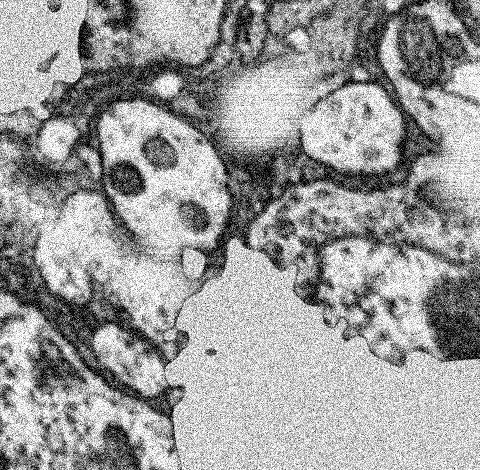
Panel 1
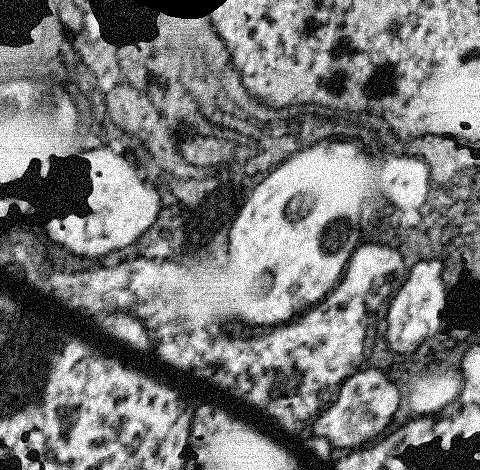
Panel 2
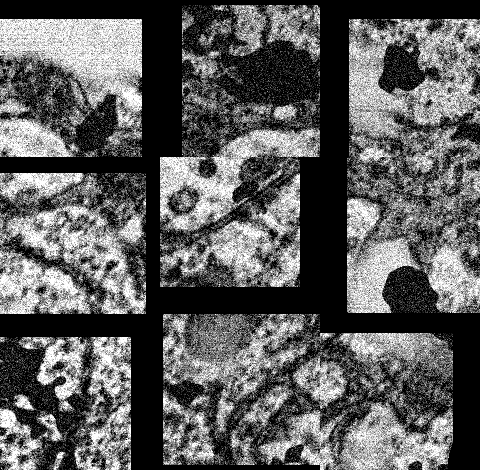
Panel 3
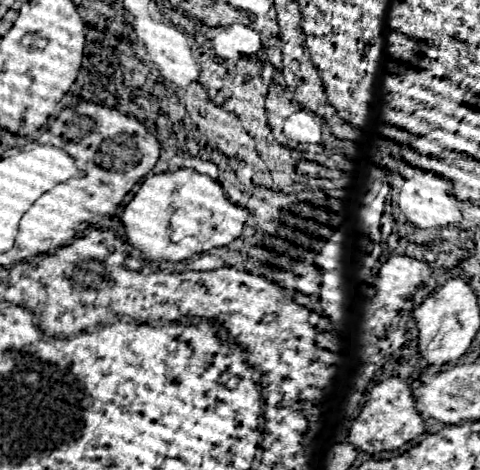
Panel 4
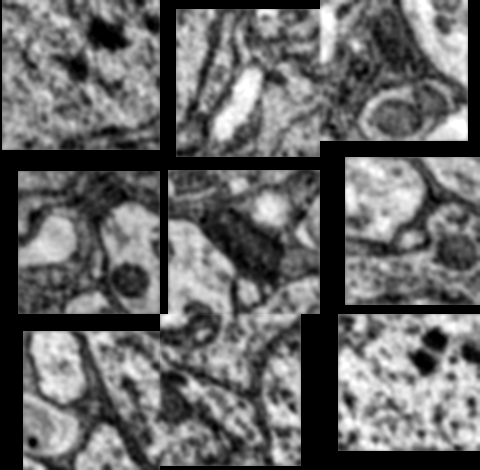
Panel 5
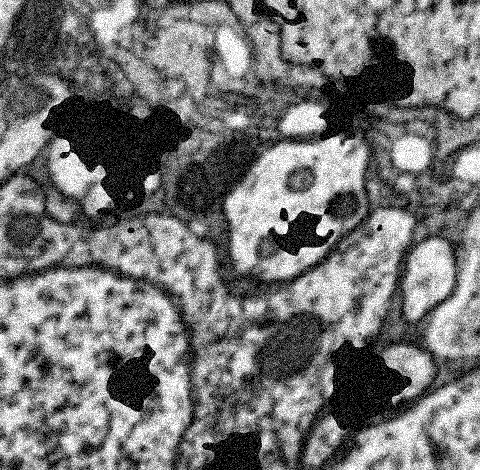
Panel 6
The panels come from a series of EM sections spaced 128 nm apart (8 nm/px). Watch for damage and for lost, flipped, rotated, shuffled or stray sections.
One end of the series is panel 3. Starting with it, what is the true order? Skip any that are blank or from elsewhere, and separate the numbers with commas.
3, 6, 5, 4, 2, 1

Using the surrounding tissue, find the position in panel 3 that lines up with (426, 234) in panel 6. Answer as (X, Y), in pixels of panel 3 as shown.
(394, 223)

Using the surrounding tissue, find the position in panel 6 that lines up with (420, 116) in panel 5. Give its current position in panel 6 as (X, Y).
(17, 91)

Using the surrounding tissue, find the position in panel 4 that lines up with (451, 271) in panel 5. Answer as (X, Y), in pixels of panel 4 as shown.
(90, 303)

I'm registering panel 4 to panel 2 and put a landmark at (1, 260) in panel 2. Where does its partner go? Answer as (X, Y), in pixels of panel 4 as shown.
(87, 246)

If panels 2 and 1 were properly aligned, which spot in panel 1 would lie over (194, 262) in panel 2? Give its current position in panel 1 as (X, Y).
(269, 203)

